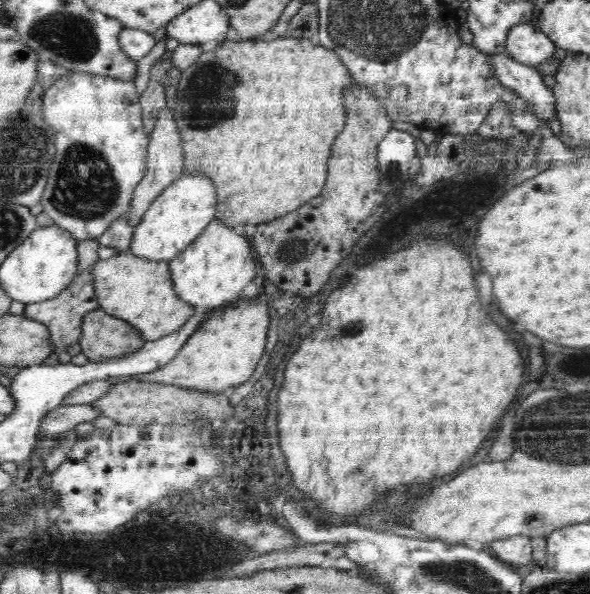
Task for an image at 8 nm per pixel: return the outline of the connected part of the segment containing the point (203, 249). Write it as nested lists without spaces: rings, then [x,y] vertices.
[[[214,217],[192,243],[172,257],[169,266],[176,293],[184,301],[195,305],[197,310],[208,311],[234,299],[254,279],[256,259],[252,253],[252,238],[240,235],[238,227]]]

